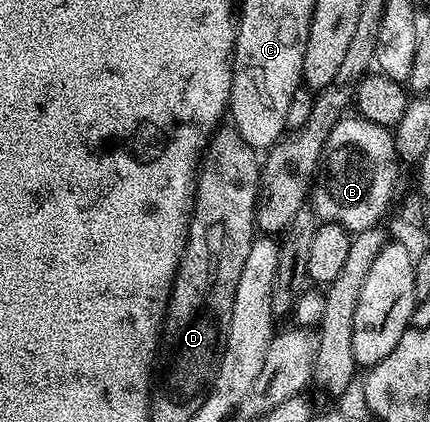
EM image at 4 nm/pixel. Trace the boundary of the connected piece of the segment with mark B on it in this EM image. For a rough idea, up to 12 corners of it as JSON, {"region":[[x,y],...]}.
{"region":[[361,115],[332,127],[310,205],[351,235],[394,197],[394,134]]}

